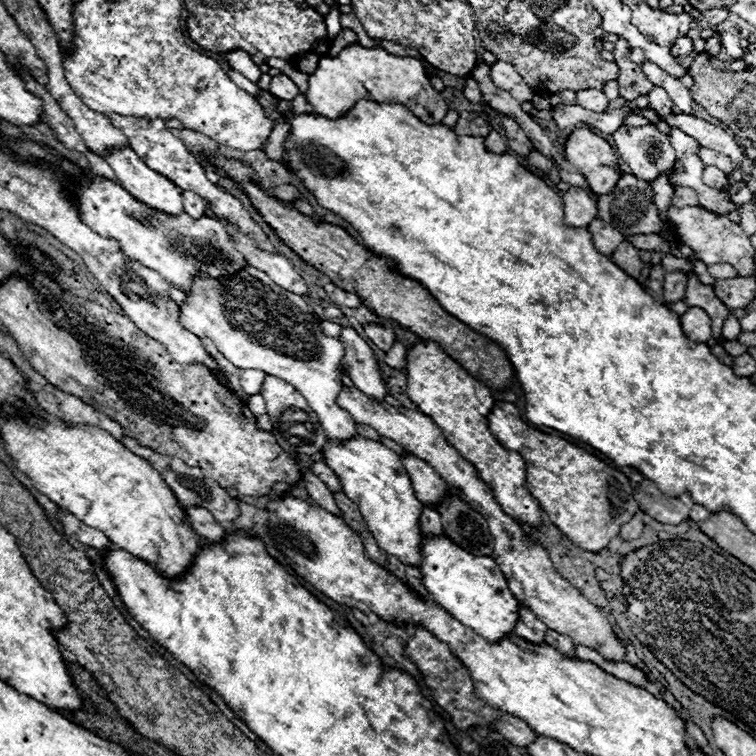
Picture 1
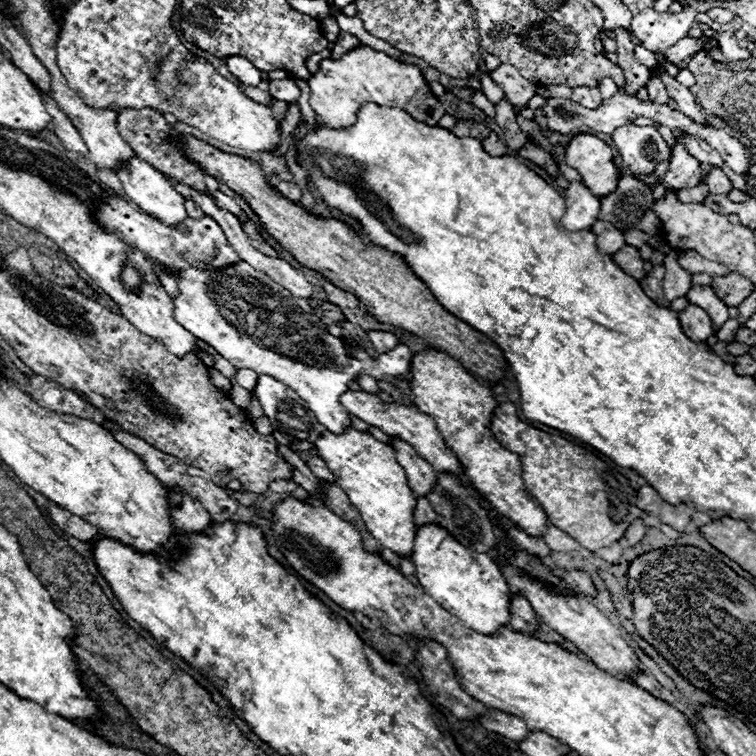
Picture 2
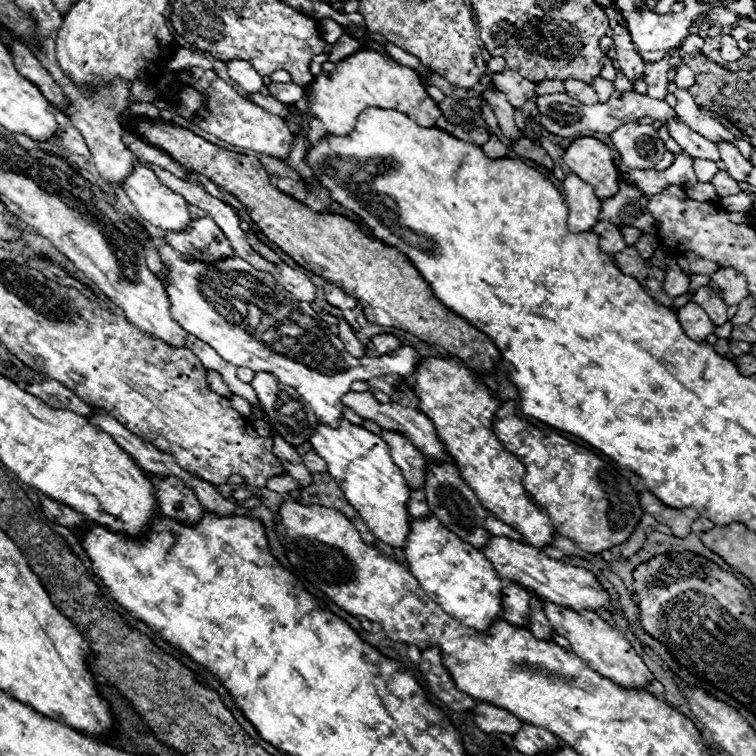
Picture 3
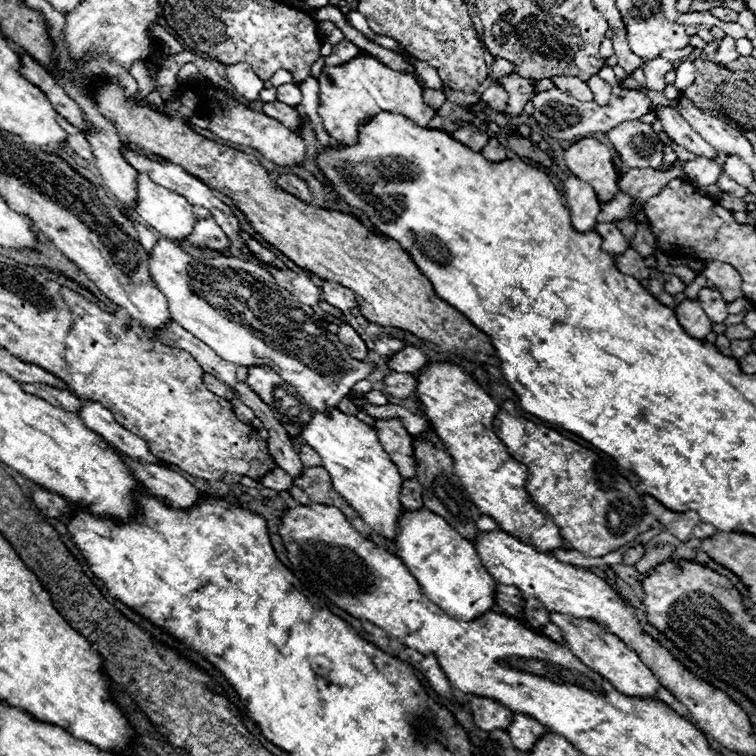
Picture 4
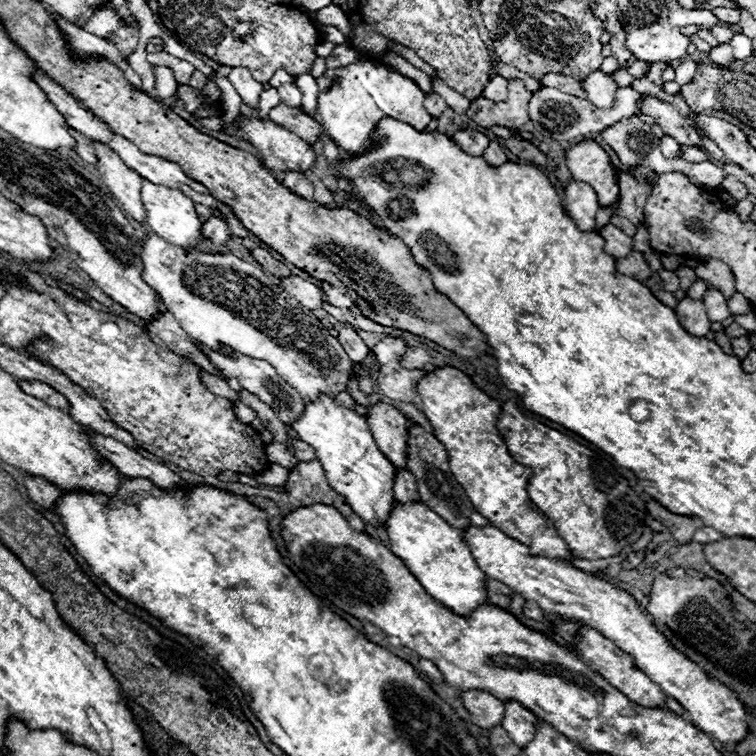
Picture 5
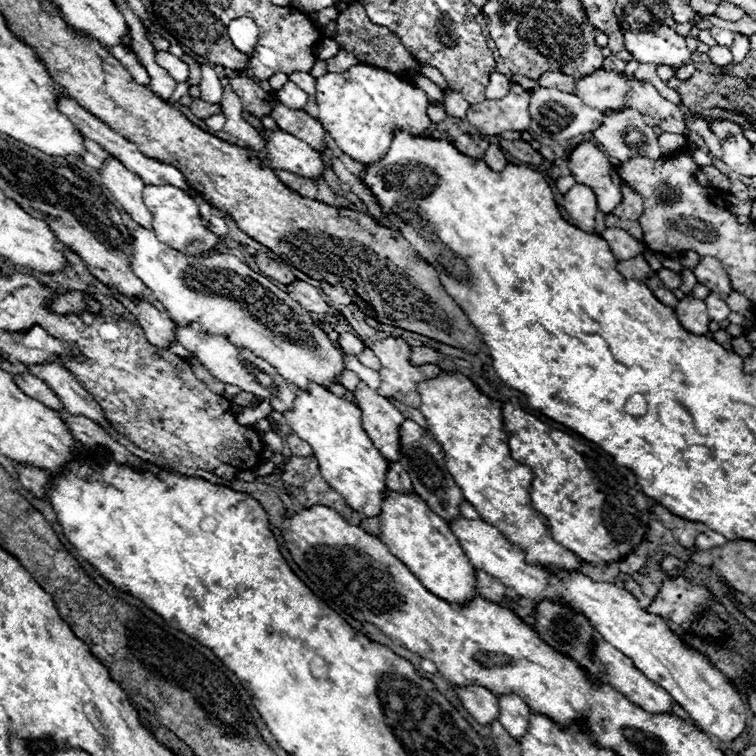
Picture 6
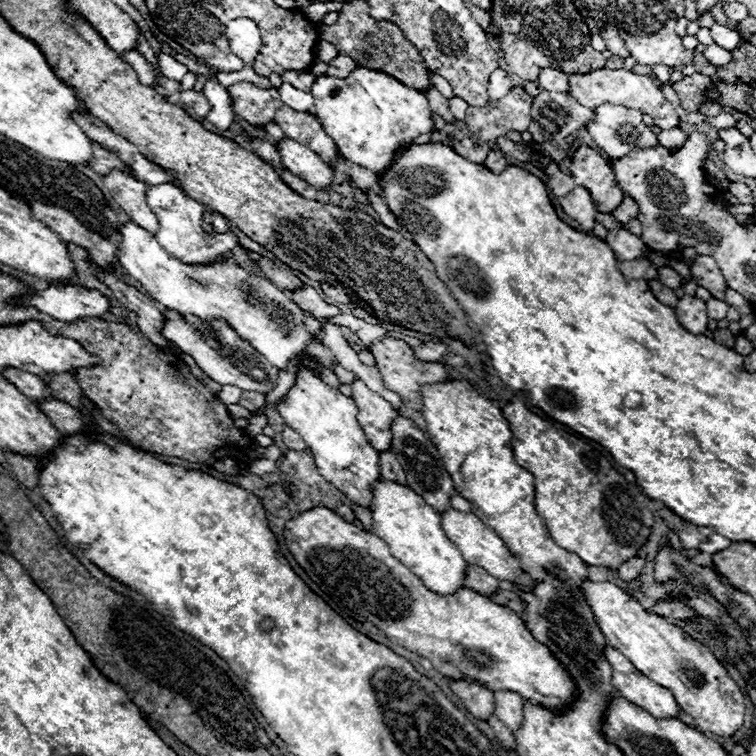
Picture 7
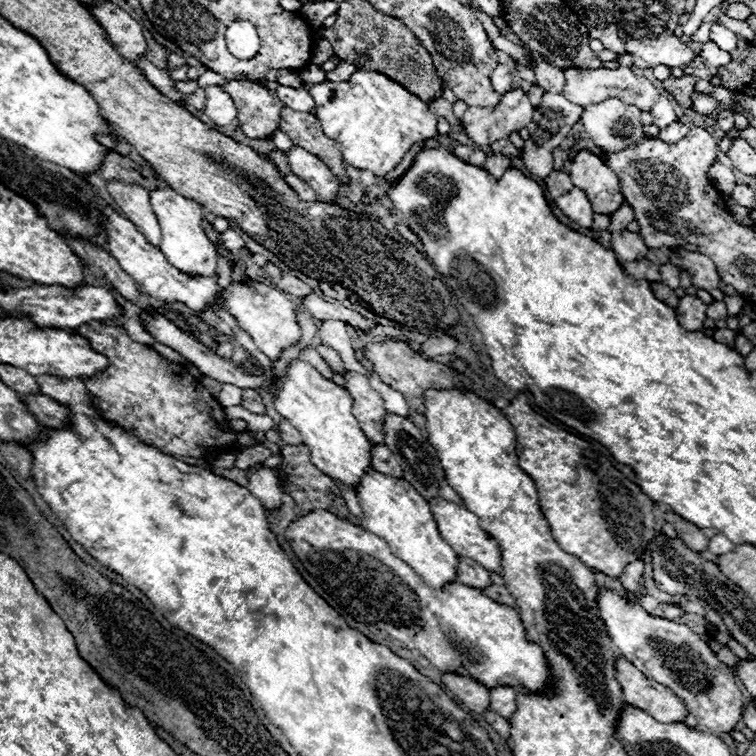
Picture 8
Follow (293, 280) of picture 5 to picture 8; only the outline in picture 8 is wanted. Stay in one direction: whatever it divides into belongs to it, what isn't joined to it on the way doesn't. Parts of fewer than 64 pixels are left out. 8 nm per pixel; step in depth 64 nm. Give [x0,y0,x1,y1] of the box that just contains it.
[300,292,374,328]

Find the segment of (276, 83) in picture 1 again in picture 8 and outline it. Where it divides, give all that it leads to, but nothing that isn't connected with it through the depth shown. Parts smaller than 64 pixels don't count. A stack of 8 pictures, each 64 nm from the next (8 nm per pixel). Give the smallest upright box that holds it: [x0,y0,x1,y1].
[276,86,314,112]

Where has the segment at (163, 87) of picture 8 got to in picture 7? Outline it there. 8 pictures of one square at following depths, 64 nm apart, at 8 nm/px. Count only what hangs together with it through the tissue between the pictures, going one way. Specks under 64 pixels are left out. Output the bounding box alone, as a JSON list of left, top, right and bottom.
[118,50,156,86]

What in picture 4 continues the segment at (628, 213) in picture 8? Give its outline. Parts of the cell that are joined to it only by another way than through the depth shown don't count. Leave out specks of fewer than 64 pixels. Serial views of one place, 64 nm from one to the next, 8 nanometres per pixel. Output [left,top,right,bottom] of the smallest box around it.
[620,160,690,204]

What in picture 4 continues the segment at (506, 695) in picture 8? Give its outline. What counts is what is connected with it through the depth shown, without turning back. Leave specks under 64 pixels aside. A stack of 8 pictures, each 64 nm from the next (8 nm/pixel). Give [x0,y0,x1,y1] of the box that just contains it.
[508,714,546,752]

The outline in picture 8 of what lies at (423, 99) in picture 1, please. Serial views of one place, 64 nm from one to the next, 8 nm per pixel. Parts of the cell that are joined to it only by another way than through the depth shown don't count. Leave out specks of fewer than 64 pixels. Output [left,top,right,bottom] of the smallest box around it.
[310,72,436,174]

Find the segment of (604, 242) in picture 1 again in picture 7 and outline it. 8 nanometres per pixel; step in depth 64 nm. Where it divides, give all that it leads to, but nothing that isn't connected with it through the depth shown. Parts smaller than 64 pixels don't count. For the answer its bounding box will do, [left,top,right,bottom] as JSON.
[604,228,648,260]

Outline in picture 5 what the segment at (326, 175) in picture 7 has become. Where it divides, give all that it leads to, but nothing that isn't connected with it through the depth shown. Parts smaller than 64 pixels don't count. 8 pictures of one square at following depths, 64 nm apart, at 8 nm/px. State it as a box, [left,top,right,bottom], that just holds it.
[222,114,314,172]

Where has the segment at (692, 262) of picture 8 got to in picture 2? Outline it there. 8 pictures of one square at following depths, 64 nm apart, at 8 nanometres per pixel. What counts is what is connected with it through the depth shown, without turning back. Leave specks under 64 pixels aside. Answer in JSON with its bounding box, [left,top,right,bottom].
[712,272,754,306]

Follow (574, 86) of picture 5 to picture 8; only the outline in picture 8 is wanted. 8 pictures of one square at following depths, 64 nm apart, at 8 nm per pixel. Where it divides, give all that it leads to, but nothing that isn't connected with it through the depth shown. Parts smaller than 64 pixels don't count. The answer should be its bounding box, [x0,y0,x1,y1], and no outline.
[534,62,566,92]

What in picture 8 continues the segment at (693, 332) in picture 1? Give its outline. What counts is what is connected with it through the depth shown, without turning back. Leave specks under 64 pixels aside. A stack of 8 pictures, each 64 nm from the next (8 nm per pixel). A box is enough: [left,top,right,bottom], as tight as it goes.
[676,296,706,332]

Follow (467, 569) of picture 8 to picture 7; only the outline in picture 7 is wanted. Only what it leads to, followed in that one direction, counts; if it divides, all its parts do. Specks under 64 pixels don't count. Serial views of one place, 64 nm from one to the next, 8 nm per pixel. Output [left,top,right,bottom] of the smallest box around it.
[466,564,500,596]

